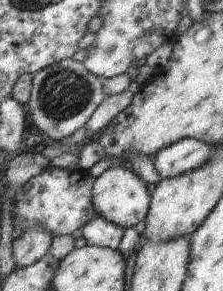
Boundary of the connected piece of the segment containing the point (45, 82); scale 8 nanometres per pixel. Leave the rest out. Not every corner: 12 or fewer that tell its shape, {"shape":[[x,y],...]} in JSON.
{"shape":[[74,58],[32,76],[32,124],[48,143],[84,129],[107,96]]}

